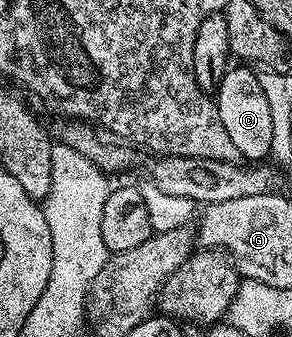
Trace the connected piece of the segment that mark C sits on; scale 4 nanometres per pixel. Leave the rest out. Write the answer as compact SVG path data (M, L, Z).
M237 65L228 68L226 74L215 90L215 102L219 109L220 121L234 142L240 158L248 162L262 162L270 154L272 140L271 109L268 108L267 97L264 96L260 76L247 65Z

